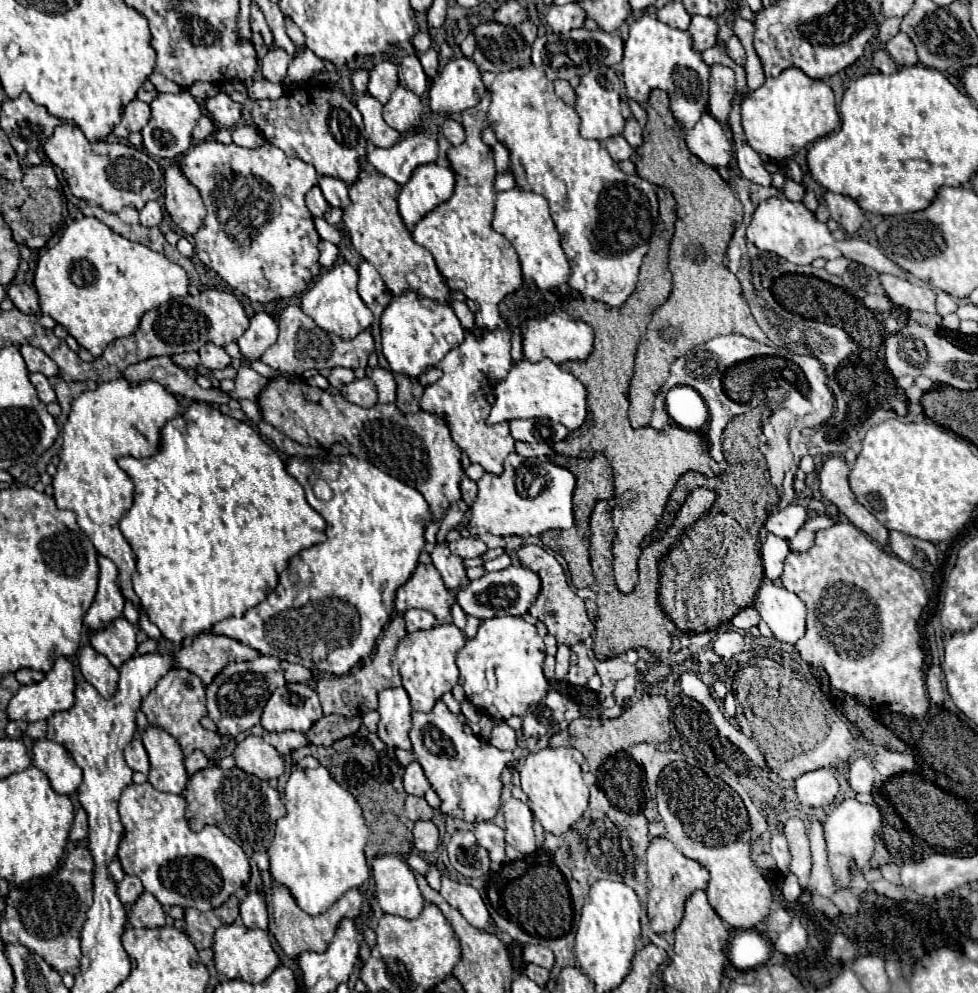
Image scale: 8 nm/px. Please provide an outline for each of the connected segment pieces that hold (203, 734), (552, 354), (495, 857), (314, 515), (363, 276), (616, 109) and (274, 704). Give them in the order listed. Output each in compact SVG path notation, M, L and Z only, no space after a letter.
M173 667L165 677L161 677L157 687L141 703L141 711L147 715L147 719L149 719L149 723L153 727L163 729L173 739L177 739L177 743L179 743L179 747L183 751L183 757L187 757L195 749L199 749L199 751L203 751L207 755L207 759L213 759L215 753L223 745L223 741L221 741L221 737L217 733L207 731L201 725L201 717L207 715L205 685L203 685L203 681L197 675L193 675L187 669Z
M547 315L541 321L529 321L523 327L523 353L531 363L549 357L553 363L585 361L593 351L593 329L583 321L571 321L559 315Z
M483 821L475 825L473 833L477 837L477 845L489 851L489 857L493 863L500 865L505 861L505 831L501 827L497 827L491 821Z
M195 401L185 409L183 415L177 415L175 419L167 421L159 431L159 437L161 437L159 449L155 455L145 457L145 459L135 459L135 457L119 459L119 467L131 477L131 481L135 485L133 507L121 519L119 529L121 529L123 537L127 539L127 543L131 545L133 553L137 555L137 569L133 575L133 589L135 589L137 597L141 599L149 619L159 627L163 637L173 643L181 643L185 637L195 637L227 617L241 617L247 609L265 601L267 595L277 587L279 575L287 569L291 557L295 557L301 549L323 543L327 539L327 535L325 535L325 519L307 503L301 485L287 473L285 463L281 461L277 451L271 449L259 437L259 433L253 427L249 427L247 423L237 421L231 415L223 415L219 409L211 409L209 403Z
M367 261L359 263L359 295L365 301L365 305L373 311L375 317L370 332L374 338L379 366L390 370L389 363L382 353L380 317L391 299L389 299L389 295L385 291L385 285L383 285L377 269L373 265L369 265Z
M597 67L587 71L581 77L581 83L575 89L577 101L575 101L575 111L581 119L581 135L585 139L597 139L603 141L613 135L621 135L625 129L625 119L621 115L621 79L617 77L613 67Z
M287 683L277 689L267 701L261 727L271 733L309 731L315 721L323 717L317 693L305 683Z

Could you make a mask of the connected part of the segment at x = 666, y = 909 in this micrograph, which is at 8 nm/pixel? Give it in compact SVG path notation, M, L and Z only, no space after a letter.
M655 837L649 843L647 849L647 873L649 873L649 881L651 881L651 889L649 889L649 899L647 899L647 915L649 915L649 923L651 929L657 935L663 933L673 933L681 919L683 919L683 905L687 901L687 897L697 891L697 889L705 889L709 883L709 871L699 865L693 859L687 859L669 839L665 837Z

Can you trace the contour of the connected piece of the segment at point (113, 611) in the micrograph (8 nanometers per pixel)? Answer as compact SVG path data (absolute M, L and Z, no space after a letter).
M99 557L99 567L101 567L99 589L93 605L85 615L85 625L89 627L89 631L101 631L109 627L113 619L123 615L123 605L125 605L121 591L115 587L117 567L113 565L113 561Z

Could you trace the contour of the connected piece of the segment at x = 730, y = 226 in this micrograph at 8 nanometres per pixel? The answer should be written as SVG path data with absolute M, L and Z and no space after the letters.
M651 91L645 109L651 119L655 117L655 123L645 125L643 145L631 155L631 161L635 163L641 179L659 187L671 187L677 201L677 219L668 257L668 269L673 273L673 291L653 313L653 319L647 325L647 343L639 343L635 357L635 373L629 387L629 421L633 429L649 425L653 401L669 377L669 365L677 357L685 355L687 349L729 333L771 345L753 321L749 305L741 293L739 279L725 265L725 251L733 231L741 224L746 226L740 200L717 169L705 165L699 157L689 153L685 133L669 109L669 97L665 91Z

